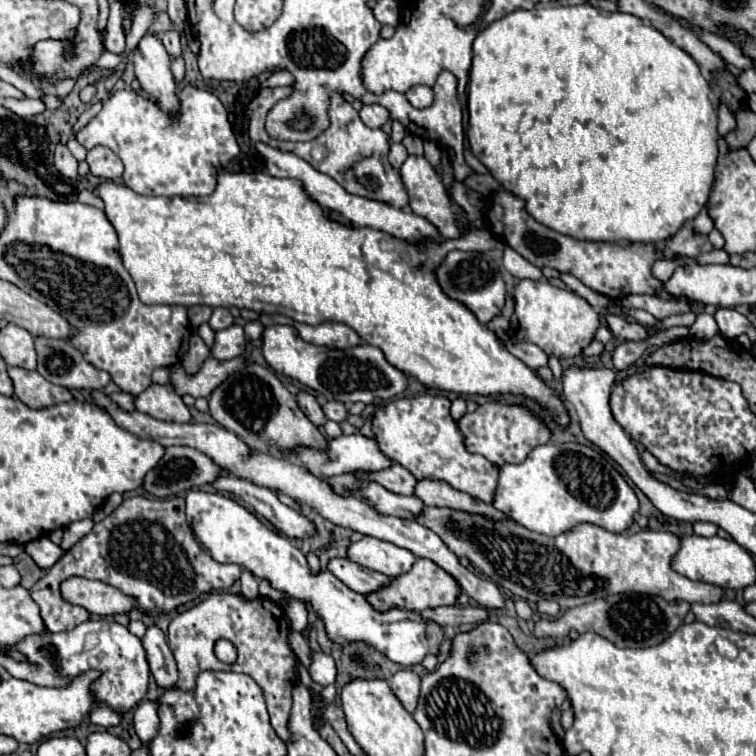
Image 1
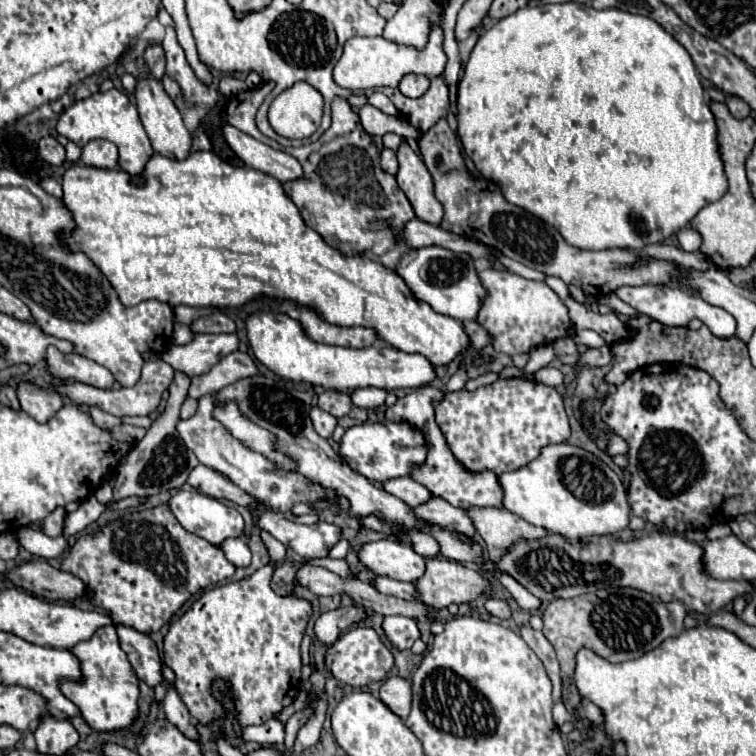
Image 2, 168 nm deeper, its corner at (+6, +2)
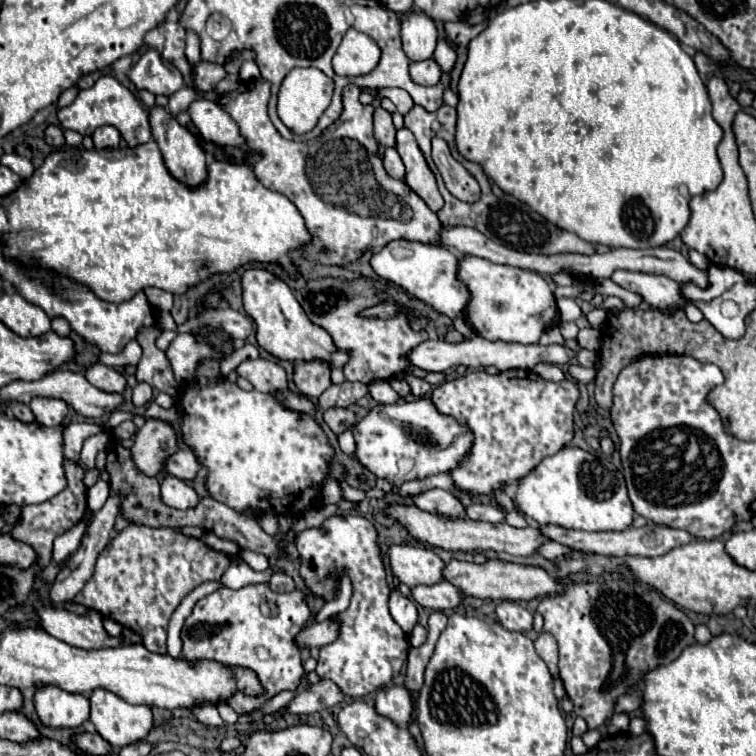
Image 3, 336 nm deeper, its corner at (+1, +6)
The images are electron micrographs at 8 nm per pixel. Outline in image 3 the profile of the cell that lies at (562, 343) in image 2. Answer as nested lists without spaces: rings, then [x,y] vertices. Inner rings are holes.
[[[555,326],[555,328],[551,328],[551,330],[547,330],[543,336],[541,336],[541,344],[545,344],[545,346],[549,346],[549,344],[565,344],[565,338],[561,336],[561,332],[559,332],[559,328]]]

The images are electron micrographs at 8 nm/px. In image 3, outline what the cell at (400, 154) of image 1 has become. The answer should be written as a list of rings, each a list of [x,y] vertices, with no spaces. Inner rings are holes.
[[[395,148],[385,150],[383,164],[385,164],[385,170],[387,170],[389,176],[399,178],[399,180],[405,176],[405,164],[403,164],[403,160],[401,160],[401,156],[399,156],[399,152]]]

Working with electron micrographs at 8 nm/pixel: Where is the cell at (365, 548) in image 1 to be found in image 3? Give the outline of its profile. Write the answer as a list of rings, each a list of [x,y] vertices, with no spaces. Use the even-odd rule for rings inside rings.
[[[391,544],[387,556],[393,576],[409,588],[417,584],[437,584],[441,580],[441,570],[445,564],[431,548]]]

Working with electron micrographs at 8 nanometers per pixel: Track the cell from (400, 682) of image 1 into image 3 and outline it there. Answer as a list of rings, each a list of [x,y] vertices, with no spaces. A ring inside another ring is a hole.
[[[385,686],[377,692],[375,710],[381,716],[391,718],[397,726],[407,726],[413,710],[411,694],[405,686]]]

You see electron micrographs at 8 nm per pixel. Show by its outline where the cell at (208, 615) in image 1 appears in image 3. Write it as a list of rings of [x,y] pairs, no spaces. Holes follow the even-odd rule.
[[[251,584],[239,590],[219,588],[213,594],[201,598],[191,616],[185,618],[181,640],[185,660],[217,660],[219,664],[237,664],[237,668],[249,668],[257,672],[265,696],[253,700],[253,696],[233,696],[227,704],[237,714],[251,714],[261,710],[263,704],[283,690],[297,690],[305,668],[301,662],[301,648],[295,642],[297,632],[301,632],[309,618],[311,608],[307,596],[301,590],[293,592],[273,592],[271,586]]]

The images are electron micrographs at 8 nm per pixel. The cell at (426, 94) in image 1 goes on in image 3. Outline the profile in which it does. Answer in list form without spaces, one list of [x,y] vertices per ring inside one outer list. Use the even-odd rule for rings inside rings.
[[[427,58],[427,60],[421,60],[421,62],[411,62],[409,64],[409,74],[411,74],[411,80],[415,84],[435,86],[441,78],[441,68],[437,66],[435,60]]]

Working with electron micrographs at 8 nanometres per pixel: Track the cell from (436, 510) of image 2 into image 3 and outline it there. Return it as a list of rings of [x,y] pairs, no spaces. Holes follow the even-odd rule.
[[[469,504],[465,506],[465,514],[471,520],[481,520],[481,522],[503,522],[505,514],[493,506],[493,504]]]

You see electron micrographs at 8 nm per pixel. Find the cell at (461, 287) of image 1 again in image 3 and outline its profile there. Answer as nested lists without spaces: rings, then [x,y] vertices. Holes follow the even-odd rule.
[[[395,240],[371,258],[371,266],[381,278],[403,286],[409,294],[427,302],[451,320],[461,316],[465,312],[465,304],[469,302],[469,288],[465,288],[465,284],[461,284],[461,280],[457,278],[459,262],[461,258],[441,244],[423,244],[407,240]]]

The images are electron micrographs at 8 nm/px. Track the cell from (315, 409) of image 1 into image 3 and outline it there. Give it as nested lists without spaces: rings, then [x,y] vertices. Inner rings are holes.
[[[327,408],[323,412],[323,420],[335,434],[341,434],[345,428],[353,426],[355,414],[351,410],[347,410],[347,408]]]

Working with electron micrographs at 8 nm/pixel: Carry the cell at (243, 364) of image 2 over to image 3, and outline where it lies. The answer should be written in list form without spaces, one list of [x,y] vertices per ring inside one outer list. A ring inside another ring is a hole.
[[[263,358],[245,360],[235,368],[235,372],[247,378],[253,384],[253,388],[259,392],[275,392],[287,388],[285,370],[271,360],[263,360]]]

